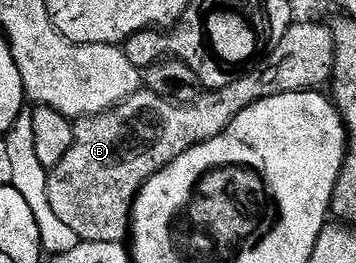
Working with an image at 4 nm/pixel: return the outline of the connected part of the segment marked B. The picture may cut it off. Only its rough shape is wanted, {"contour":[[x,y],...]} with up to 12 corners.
{"contour":[[295,22],[257,67],[175,104],[74,121],[47,173],[80,241],[124,243],[147,180],[249,106],[322,89],[335,39]]}

